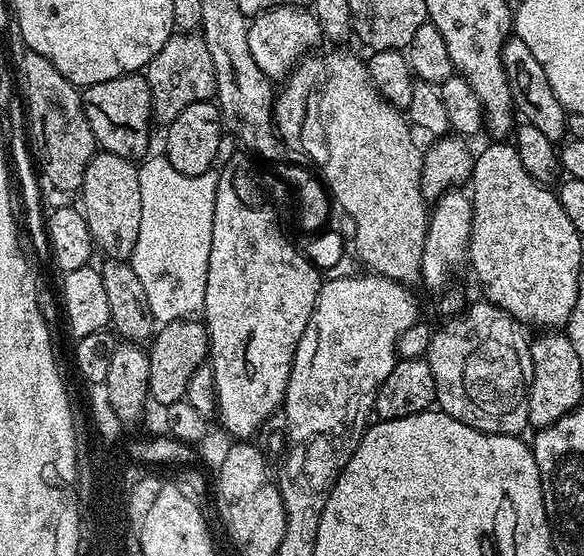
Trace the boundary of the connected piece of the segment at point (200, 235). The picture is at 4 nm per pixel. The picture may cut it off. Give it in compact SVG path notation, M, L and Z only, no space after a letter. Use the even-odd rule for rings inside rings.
M163 154L152 156L142 159L137 170L143 218L131 263L143 282L154 321L163 325L196 317L204 309L218 173L179 174Z

